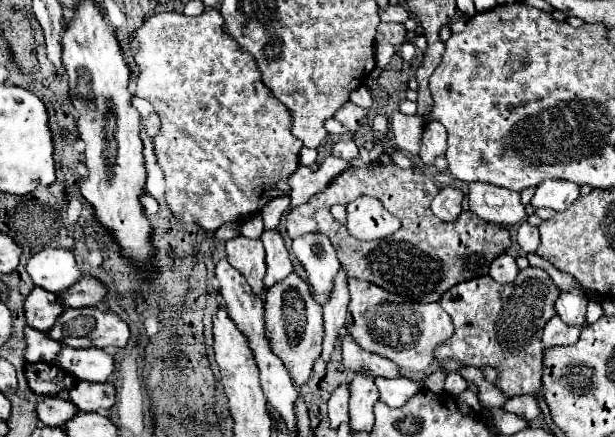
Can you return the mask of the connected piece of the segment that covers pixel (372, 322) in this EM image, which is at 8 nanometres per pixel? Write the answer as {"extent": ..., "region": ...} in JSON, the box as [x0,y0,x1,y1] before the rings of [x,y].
{"extent":[347,279,453,371],"region":[[[349,279],[349,293],[351,301],[347,331],[355,343],[369,353],[395,361],[407,371],[425,371],[433,361],[433,349],[453,333],[451,317],[441,309],[439,303],[409,301],[361,279]]]}

